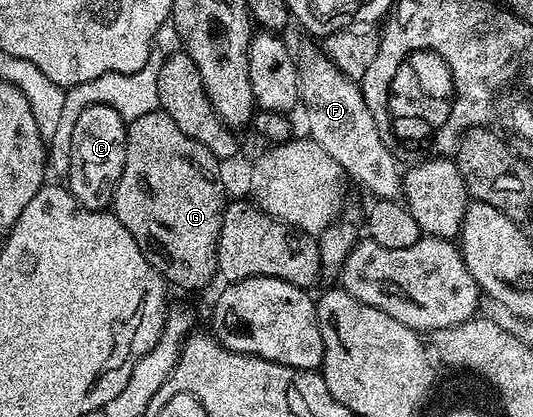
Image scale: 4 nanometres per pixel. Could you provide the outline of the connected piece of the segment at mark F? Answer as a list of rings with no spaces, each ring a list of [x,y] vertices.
[[[309,42],[297,48],[295,56],[300,103],[309,118],[309,138],[325,148],[345,174],[370,191],[373,198],[397,200],[403,194],[402,169],[399,160],[382,143],[359,84],[345,76],[315,42]]]

